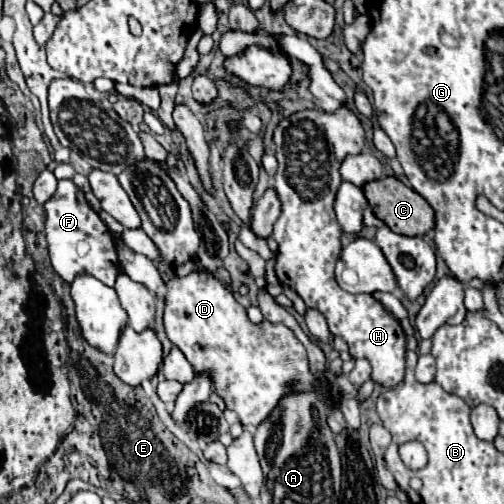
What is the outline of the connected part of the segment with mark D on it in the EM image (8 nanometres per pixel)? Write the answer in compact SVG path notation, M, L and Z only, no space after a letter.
M195 270L185 278L175 276L167 280L165 286L167 294L165 294L163 324L169 340L185 354L185 358L197 372L209 370L209 374L213 374L217 394L225 400L229 410L237 412L243 426L261 424L269 416L273 406L277 406L277 402L289 390L307 390L311 388L311 384L317 384L317 380L309 372L305 348L293 336L293 332L283 324L271 324L267 320L261 324L249 322L247 310L235 298L229 298L231 288L221 284L213 274Z

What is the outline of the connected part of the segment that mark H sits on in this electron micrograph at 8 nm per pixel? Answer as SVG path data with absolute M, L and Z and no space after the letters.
M343 106L341 110L333 114L325 114L323 110L303 110L295 112L289 118L283 118L273 134L275 142L275 158L279 162L275 176L271 178L271 188L277 192L277 198L281 202L281 216L275 222L273 238L279 244L277 260L275 260L275 274L281 284L287 284L291 290L295 290L307 308L319 310L333 336L341 336L349 344L349 354L353 358L365 358L369 360L373 372L371 380L375 384L381 384L383 388L393 388L403 380L405 374L405 332L399 324L399 320L389 314L381 302L377 302L371 294L349 294L339 288L335 282L335 264L341 256L341 226L335 218L333 202L335 194L339 190L341 174L339 166L349 154L361 154L365 148L365 132L359 122L359 118Z

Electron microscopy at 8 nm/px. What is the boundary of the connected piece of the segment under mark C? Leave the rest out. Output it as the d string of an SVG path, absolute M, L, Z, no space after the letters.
M383 178L383 180L373 180L363 188L365 198L369 200L369 206L373 208L375 216L383 220L393 232L403 234L403 236L423 236L435 226L435 212L429 206L429 202L419 196L415 190L405 186L397 178Z

